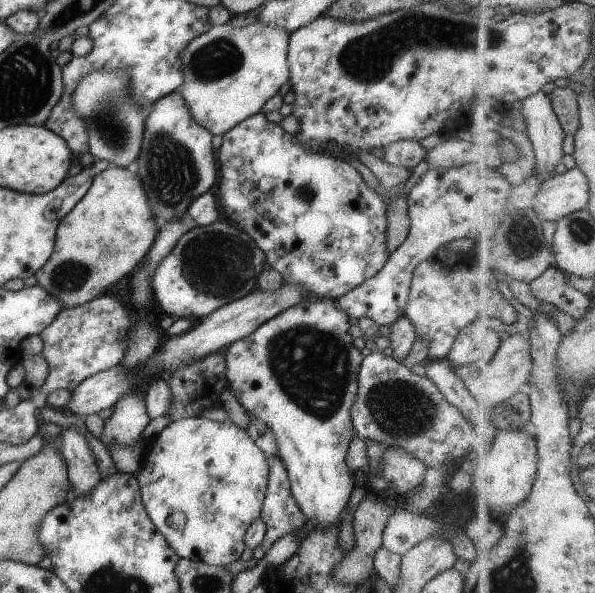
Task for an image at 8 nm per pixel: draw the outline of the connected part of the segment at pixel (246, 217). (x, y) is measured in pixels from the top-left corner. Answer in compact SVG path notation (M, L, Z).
M262 111L241 120L239 124L235 124L233 128L229 128L223 135L223 142L220 148L215 151L216 167L219 172L219 184L217 184L217 198L219 198L219 206L221 212L225 212L225 216L229 220L233 220L233 224L237 224L236 228L243 229L248 236L252 237L257 248L265 254L265 261L281 276L283 283L291 284L299 290L303 290L307 294L307 298L329 298L329 300L337 300L349 292L351 288L359 286L361 282L365 282L375 276L377 272L385 265L387 258L387 248L385 248L385 206L383 200L375 190L367 187L361 175L354 170L347 162L341 159L334 159L329 155L319 154L319 152L309 152L307 148L303 148L297 138L291 134L284 132L277 124L272 124L263 115Z

